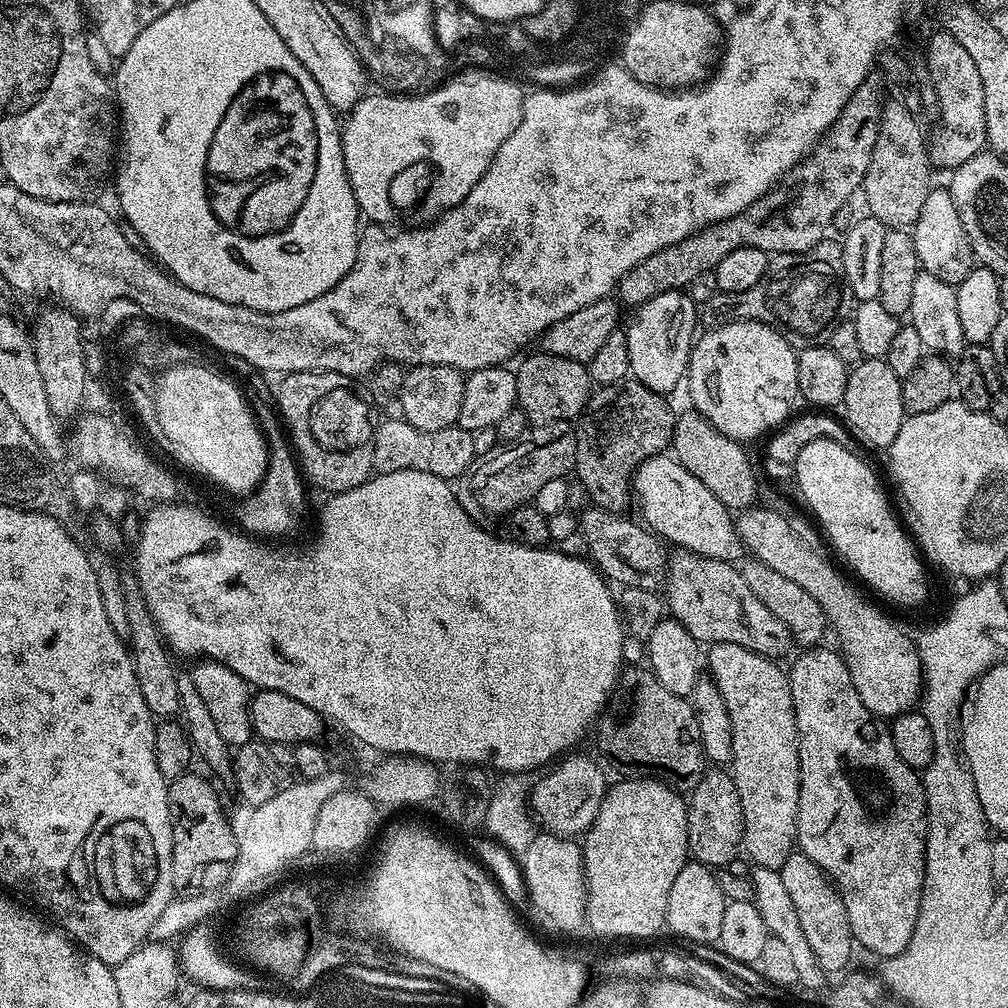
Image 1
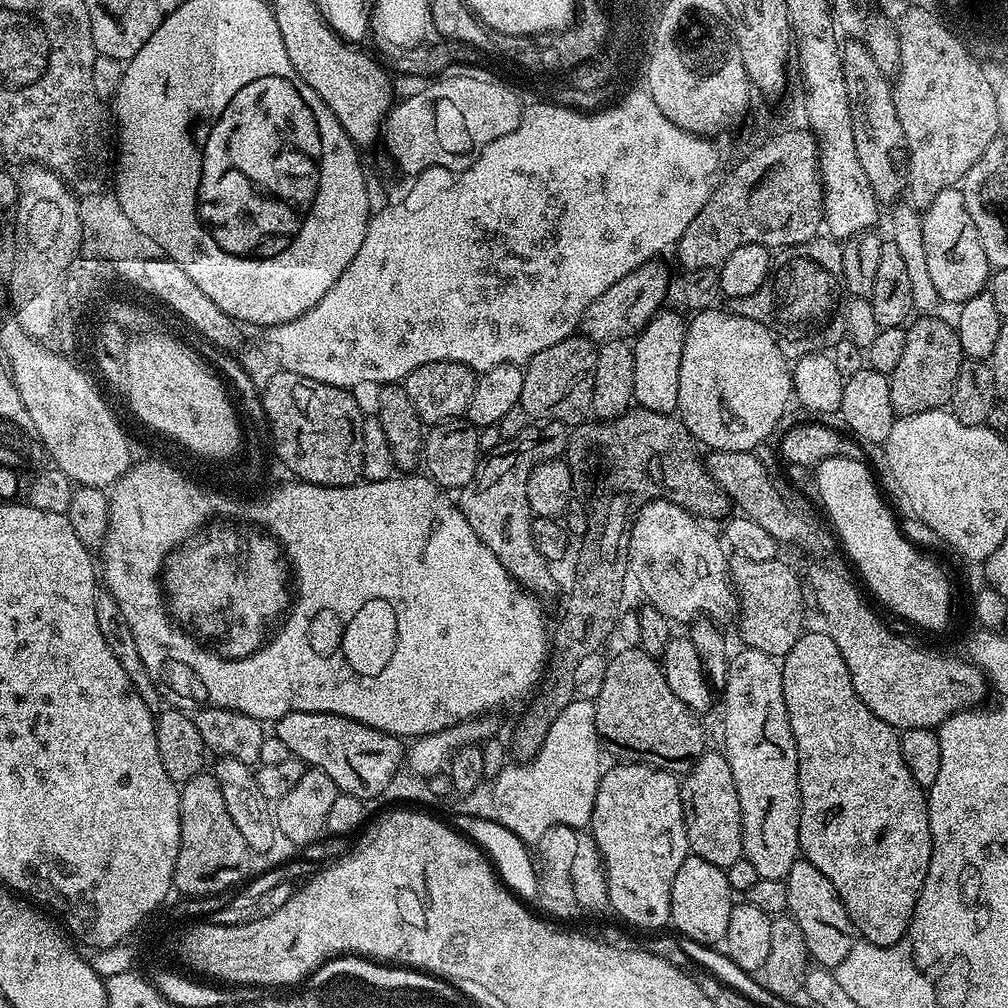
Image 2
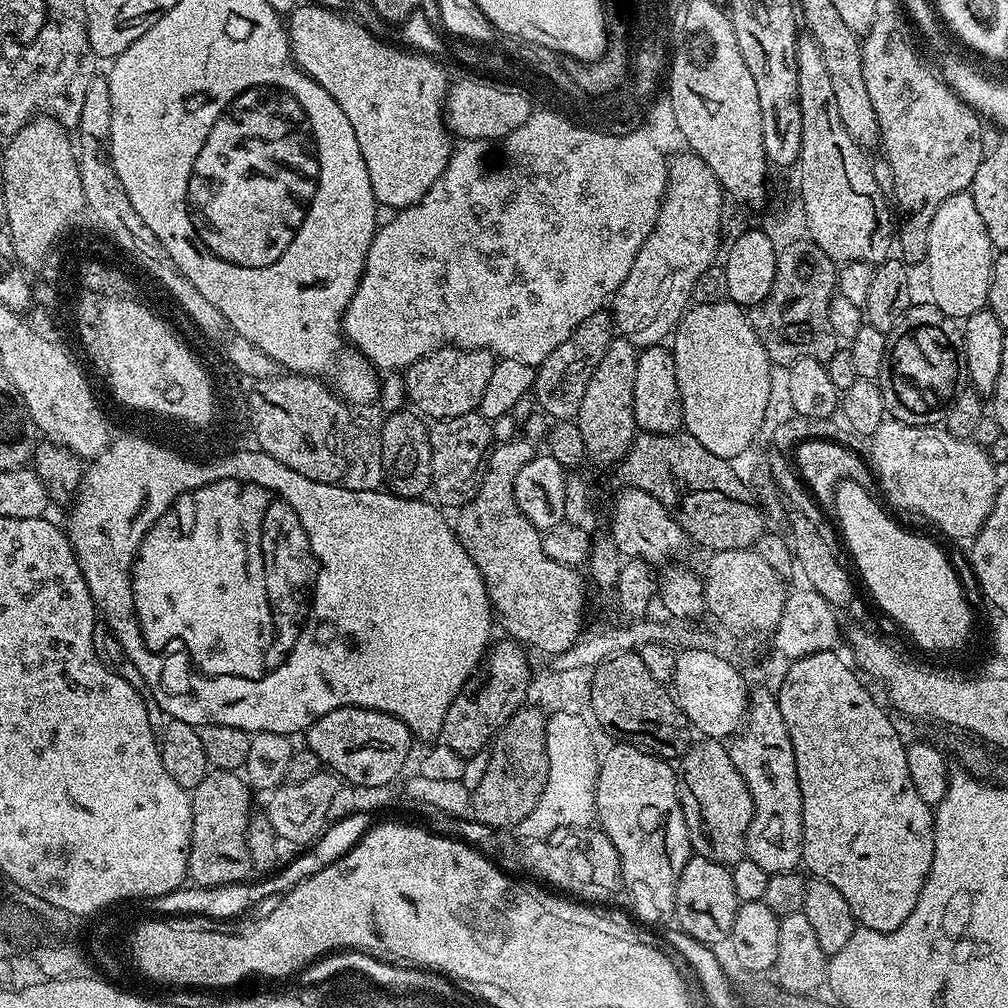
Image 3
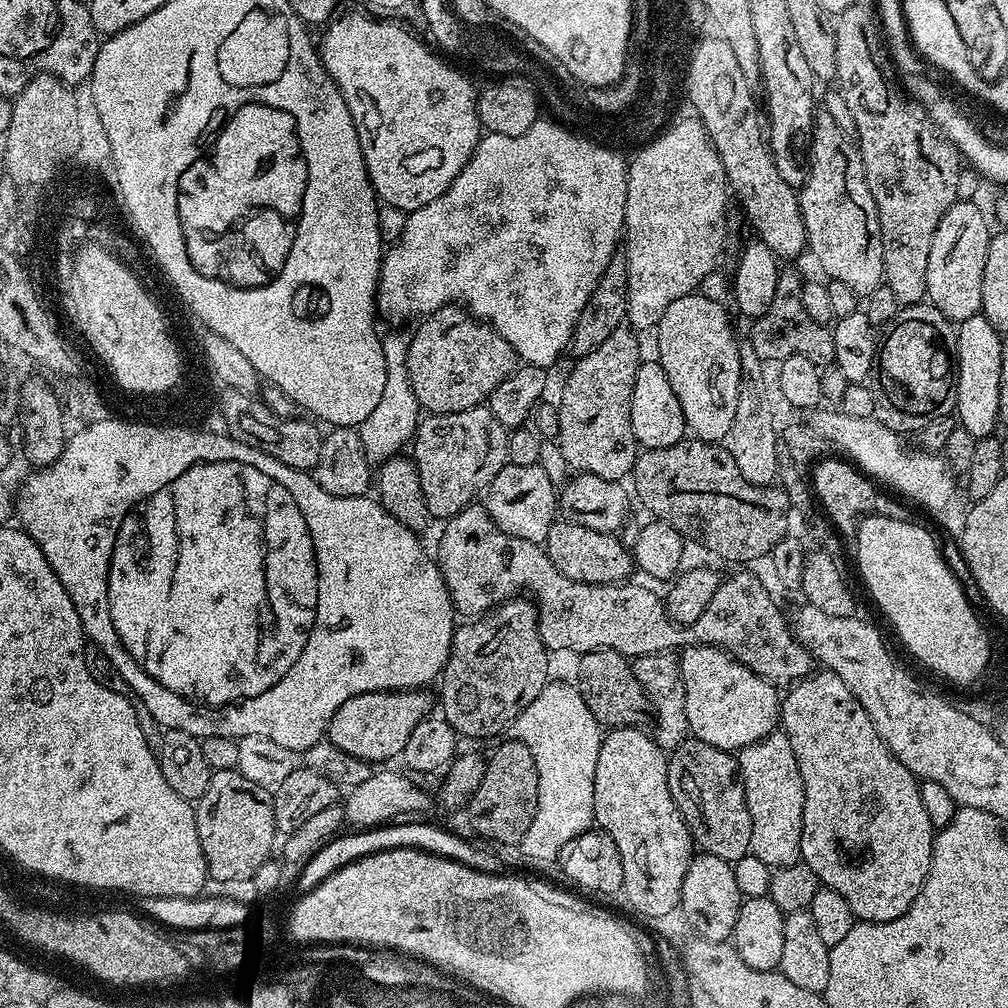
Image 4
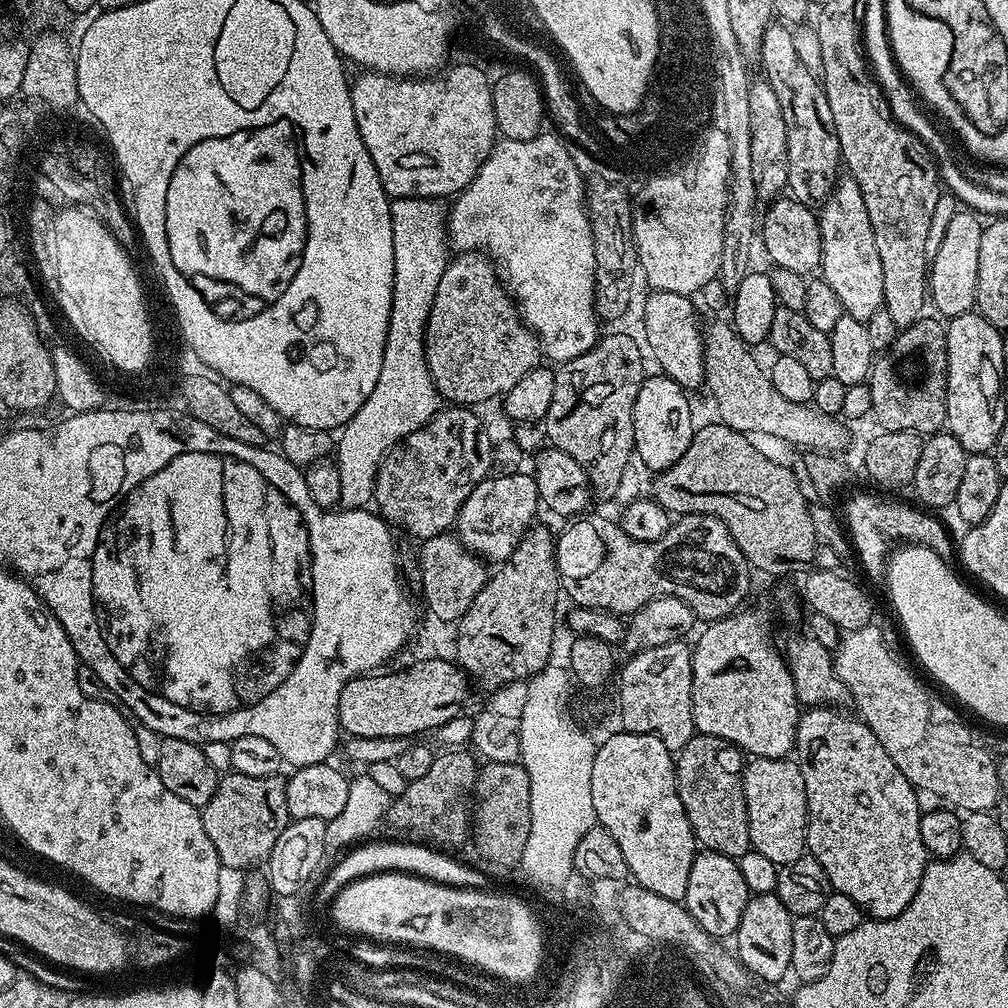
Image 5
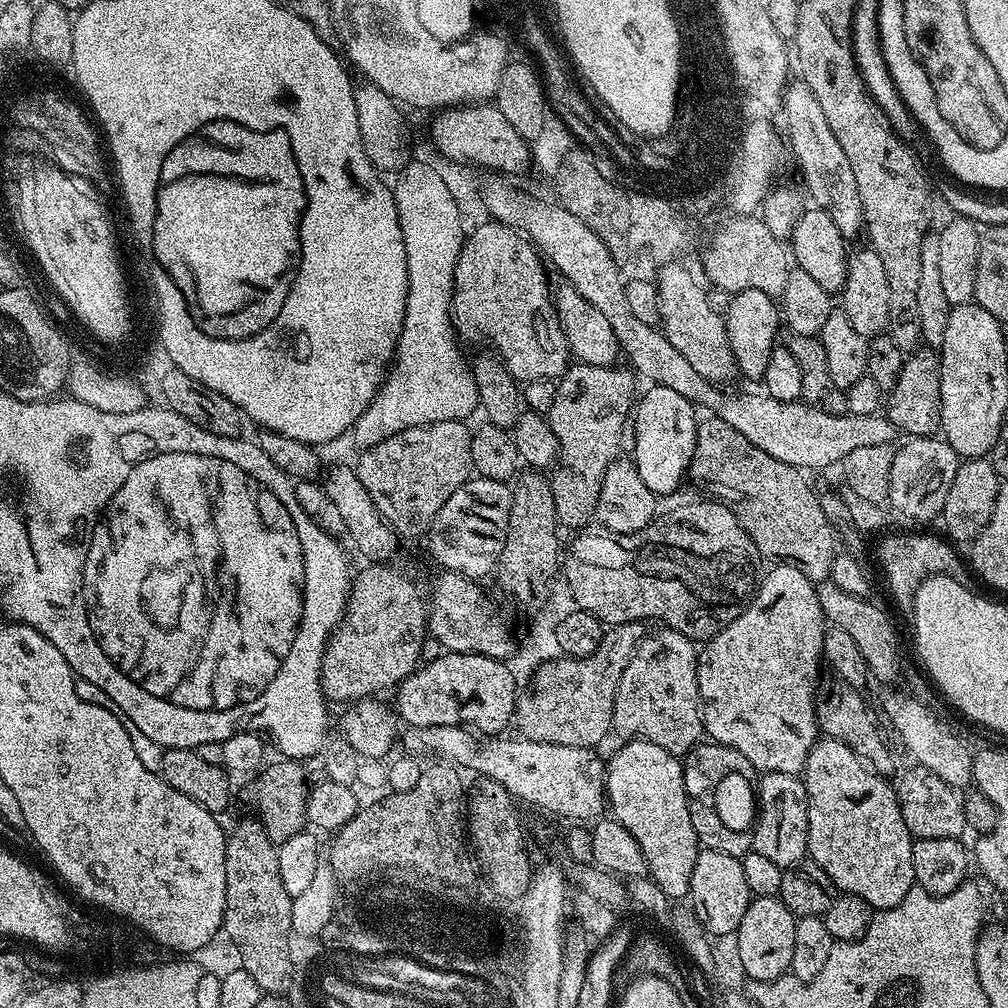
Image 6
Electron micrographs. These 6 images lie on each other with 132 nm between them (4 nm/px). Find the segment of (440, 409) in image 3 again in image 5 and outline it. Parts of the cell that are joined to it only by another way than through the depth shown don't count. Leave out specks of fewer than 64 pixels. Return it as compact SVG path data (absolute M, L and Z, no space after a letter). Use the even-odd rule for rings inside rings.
M479 250L456 254L449 259L434 293L434 306L430 306L430 318L424 331L424 353L436 389L445 401L456 406L477 406L483 400L503 397L523 376L530 374L530 370L542 364L540 340L520 319L516 301L502 283L497 265Z

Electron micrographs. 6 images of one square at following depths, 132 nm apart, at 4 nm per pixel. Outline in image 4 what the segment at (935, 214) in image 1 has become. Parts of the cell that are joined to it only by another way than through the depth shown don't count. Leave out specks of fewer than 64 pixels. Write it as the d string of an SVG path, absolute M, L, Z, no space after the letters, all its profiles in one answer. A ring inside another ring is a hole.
M959 200L942 214L934 242L930 242L930 258L926 262L927 303L934 305L948 320L959 322L981 315L982 270L986 270L986 250L993 233L988 232L985 209L970 200Z

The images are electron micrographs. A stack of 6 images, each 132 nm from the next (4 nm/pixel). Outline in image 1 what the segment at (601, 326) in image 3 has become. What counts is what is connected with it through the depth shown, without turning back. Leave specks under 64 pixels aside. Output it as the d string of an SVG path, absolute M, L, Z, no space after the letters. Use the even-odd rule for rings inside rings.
M536 350L521 362L516 374L516 402L519 411L528 415L528 424L553 424L559 420L575 421L587 409L588 398L594 391L592 377L583 364L570 358L558 358L543 350Z

